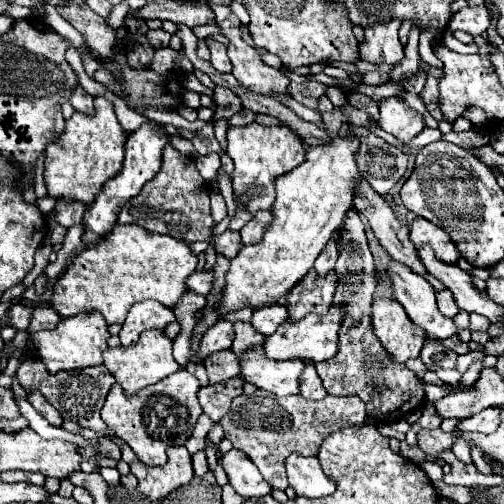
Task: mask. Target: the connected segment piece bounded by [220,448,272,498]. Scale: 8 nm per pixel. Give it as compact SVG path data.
M232 448L230 452L220 456L220 464L228 476L228 484L244 498L254 498L254 496L264 496L270 494L272 488L270 484L262 478L254 462L240 450Z

